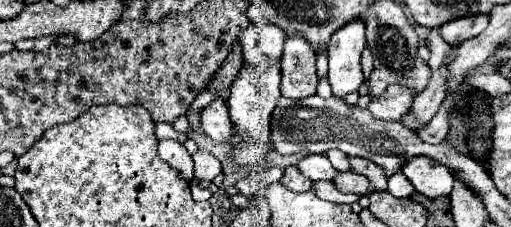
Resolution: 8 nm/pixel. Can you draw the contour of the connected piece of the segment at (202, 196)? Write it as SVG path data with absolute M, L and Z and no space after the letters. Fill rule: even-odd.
M192 179L190 189L192 189L192 197L194 197L196 201L208 201L208 199L212 197L212 191L206 189L206 187L202 187L198 179Z

